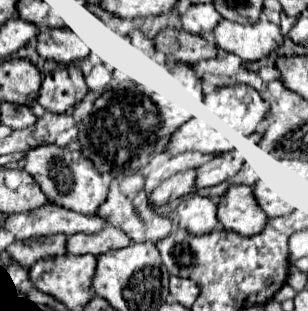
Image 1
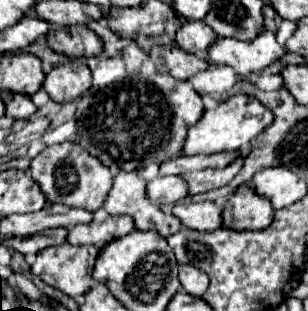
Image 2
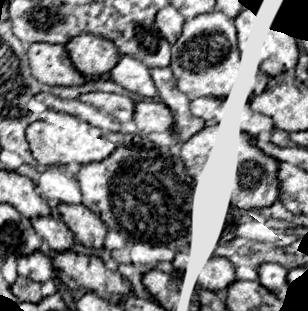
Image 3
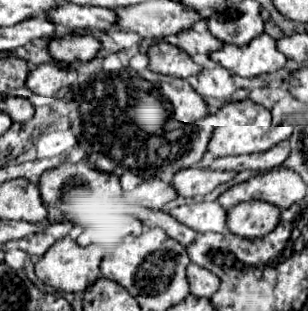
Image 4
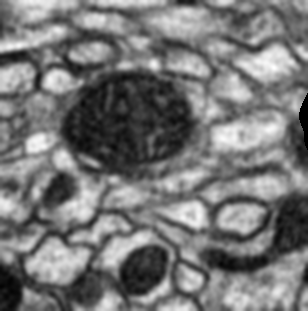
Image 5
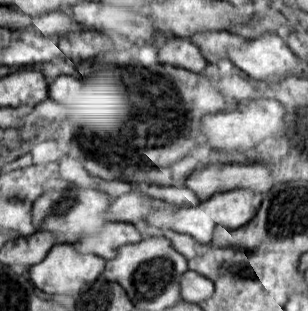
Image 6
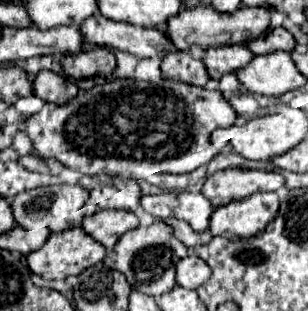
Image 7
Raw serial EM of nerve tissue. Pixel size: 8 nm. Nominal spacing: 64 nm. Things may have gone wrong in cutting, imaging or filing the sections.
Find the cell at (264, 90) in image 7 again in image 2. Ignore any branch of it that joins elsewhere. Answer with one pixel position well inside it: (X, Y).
(246, 58)

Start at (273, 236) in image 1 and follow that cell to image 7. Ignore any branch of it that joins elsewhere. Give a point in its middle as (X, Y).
(280, 271)

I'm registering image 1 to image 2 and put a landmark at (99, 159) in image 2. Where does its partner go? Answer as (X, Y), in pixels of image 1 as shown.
(93, 172)

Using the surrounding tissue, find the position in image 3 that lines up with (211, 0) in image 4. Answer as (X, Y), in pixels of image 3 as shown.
(18, 257)

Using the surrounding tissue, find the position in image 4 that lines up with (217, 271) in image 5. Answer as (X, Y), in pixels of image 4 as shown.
(228, 273)

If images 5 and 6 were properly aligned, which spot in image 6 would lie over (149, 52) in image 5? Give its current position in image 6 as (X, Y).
(140, 42)

